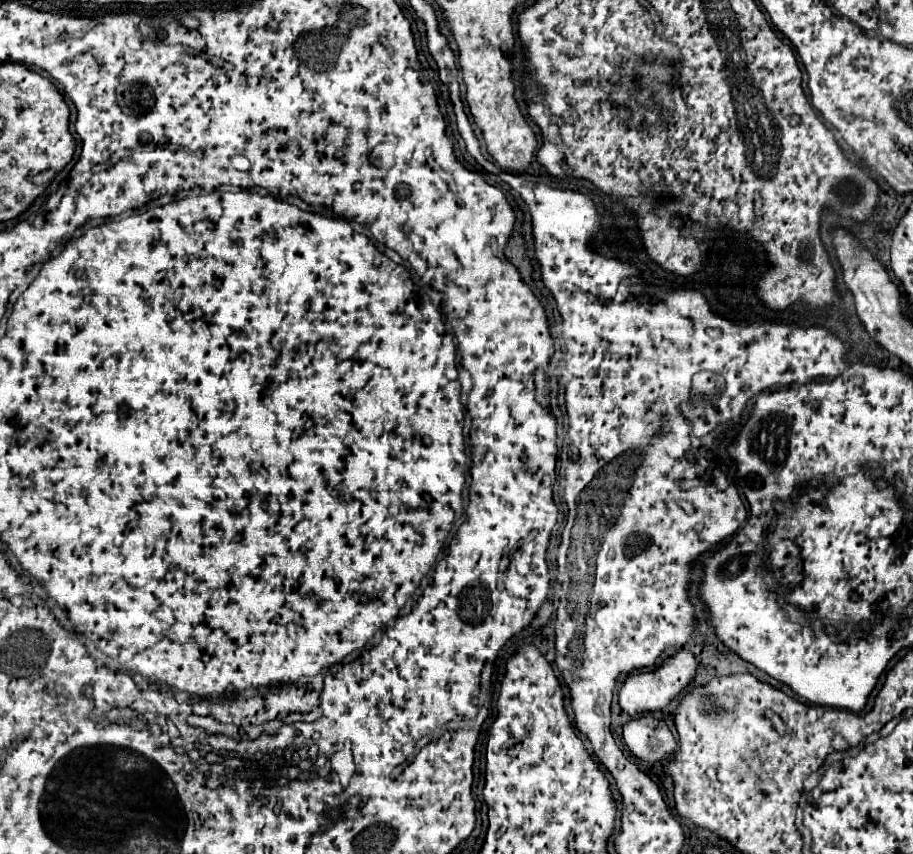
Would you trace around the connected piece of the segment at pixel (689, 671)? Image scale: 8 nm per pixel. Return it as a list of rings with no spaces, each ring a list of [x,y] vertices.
[[[679,650],[677,654],[663,660],[657,668],[645,670],[645,672],[633,672],[625,678],[625,682],[619,688],[619,704],[623,712],[627,712],[631,718],[641,716],[645,712],[663,710],[671,704],[673,698],[679,698],[679,694],[689,686],[697,670],[697,662],[689,650]]]

